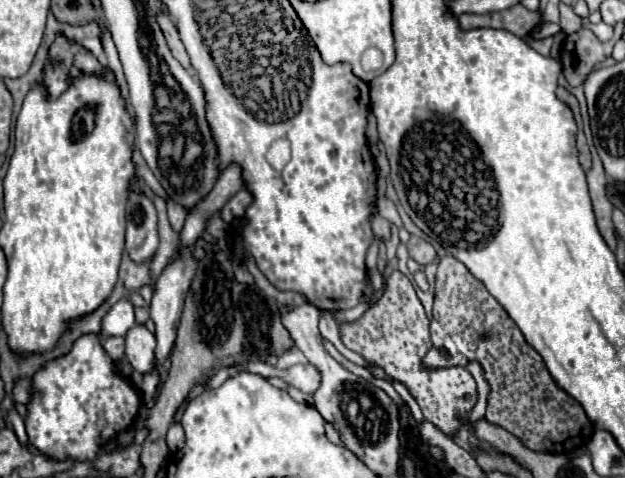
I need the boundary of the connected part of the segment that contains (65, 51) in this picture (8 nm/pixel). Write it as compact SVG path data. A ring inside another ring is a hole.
M59 32L49 48L49 62L41 76L41 84L45 86L49 100L53 100L53 96L61 96L69 88L71 80L83 74L103 76L103 66L91 50Z

